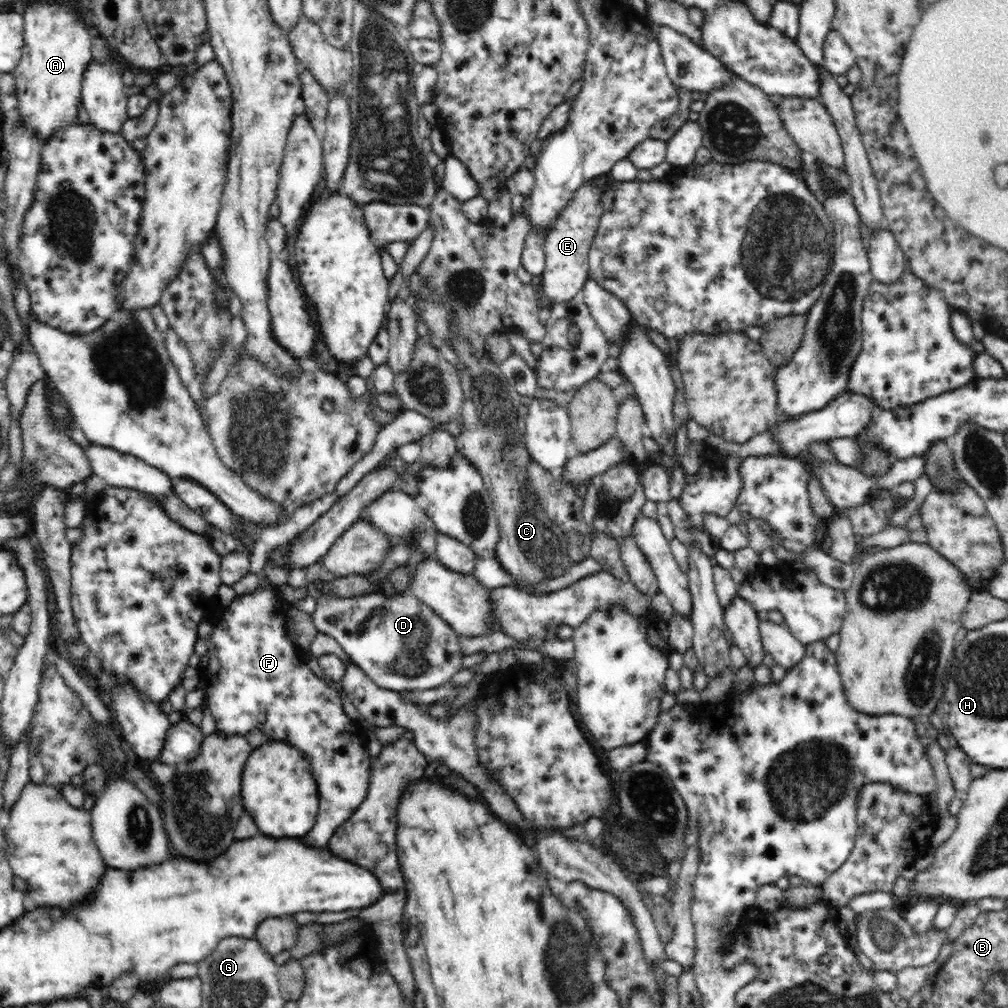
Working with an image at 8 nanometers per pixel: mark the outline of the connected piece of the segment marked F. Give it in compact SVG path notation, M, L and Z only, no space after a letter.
M265 572L259 574L260 586L254 590L254 592L248 592L248 594L237 595L232 604L229 604L222 611L222 618L220 622L214 625L213 634L206 640L208 647L208 664L206 672L209 675L209 690L205 693L204 705L208 706L208 710L214 716L216 721L217 732L227 734L228 736L234 736L234 734L241 734L245 736L248 732L252 732L254 728L257 728L260 732L263 732L271 740L279 740L286 744L292 745L294 748L301 750L305 757L311 762L312 776L317 784L317 791L319 792L319 809L316 814L316 824L314 828L300 837L306 844L310 846L326 846L328 840L332 838L334 831L343 825L352 816L353 812L356 812L356 808L364 802L364 796L368 794L368 784L370 784L370 770L372 768L372 756L366 751L366 744L358 744L358 738L354 740L354 734L359 731L359 725L352 718L348 718L346 712L344 712L344 704L338 690L329 686L324 679L315 675L313 670L307 665L307 657L304 652L300 650L289 638L287 633L287 610L289 608L288 603L283 598L280 598L275 594L275 588L272 583L265 576Z

